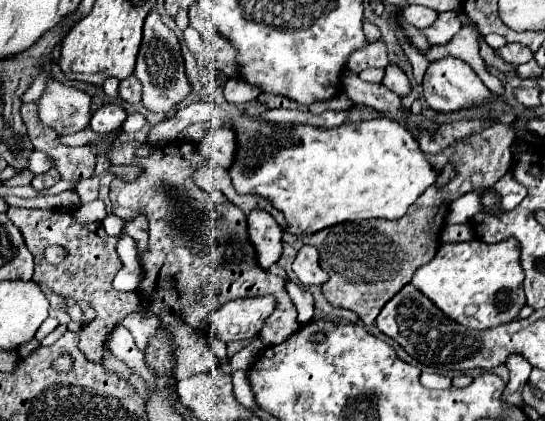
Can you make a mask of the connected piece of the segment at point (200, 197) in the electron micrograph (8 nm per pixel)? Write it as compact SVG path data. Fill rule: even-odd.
M126 141L126 143L118 145L118 147L104 147L104 145L88 145L88 147L94 151L94 155L100 153L102 157L110 159L112 165L136 165L136 167L140 167L140 177L136 177L134 181L126 181L124 177L118 177L118 175L112 179L112 185L110 185L110 203L112 203L112 213L118 215L118 217L122 217L122 219L134 219L134 217L138 217L138 215L144 215L144 217L150 221L150 243L148 243L148 249L138 257L138 263L140 263L138 295L140 295L140 299L142 299L144 303L148 303L148 313L146 313L146 317L156 315L158 321L160 321L160 329L166 331L166 333L170 333L170 337L172 337L172 343L174 343L174 347L172 347L172 359L174 359L172 373L174 373L174 377L176 377L178 381L180 381L180 379L186 379L186 377L192 377L192 375L196 375L196 373L202 373L202 371L210 371L212 367L214 367L214 369L218 367L216 357L214 357L214 353L212 353L212 349L210 349L208 335L206 335L206 327L208 327L208 323L210 323L210 315L212 315L212 311L216 311L218 307L216 307L216 305L214 305L214 307L206 307L204 301L200 301L200 299L196 297L196 289L198 289L198 285L202 285L202 283L210 283L210 285L218 285L218 287L220 287L220 285L228 285L228 295L222 295L222 297L226 297L226 299L236 299L236 297L260 297L260 295L272 295L272 297L276 297L276 299L278 299L278 305L276 305L274 313L266 319L266 325L262 327L262 333L260 333L260 339L262 339L264 345L278 345L278 343L286 341L292 333L298 331L300 325L298 325L298 321L296 321L296 307L294 307L292 299L288 297L288 291L286 291L286 287L284 287L284 279L272 275L270 271L266 271L266 269L262 269L262 267L258 265L256 249L254 249L254 245L250 243L250 235L246 233L246 215L244 215L244 211L242 211L238 205L230 203L224 193L218 193L218 191L212 191L212 193L210 193L210 191L204 191L202 187L198 187L198 185L194 183L194 173L196 173L196 169L206 161L206 157L202 157L202 153L198 153L198 143L172 141L172 143L166 143L166 145L162 145L162 147L152 147L152 151L150 151L148 157L138 157L138 155L136 155L136 151L142 147L138 141Z

